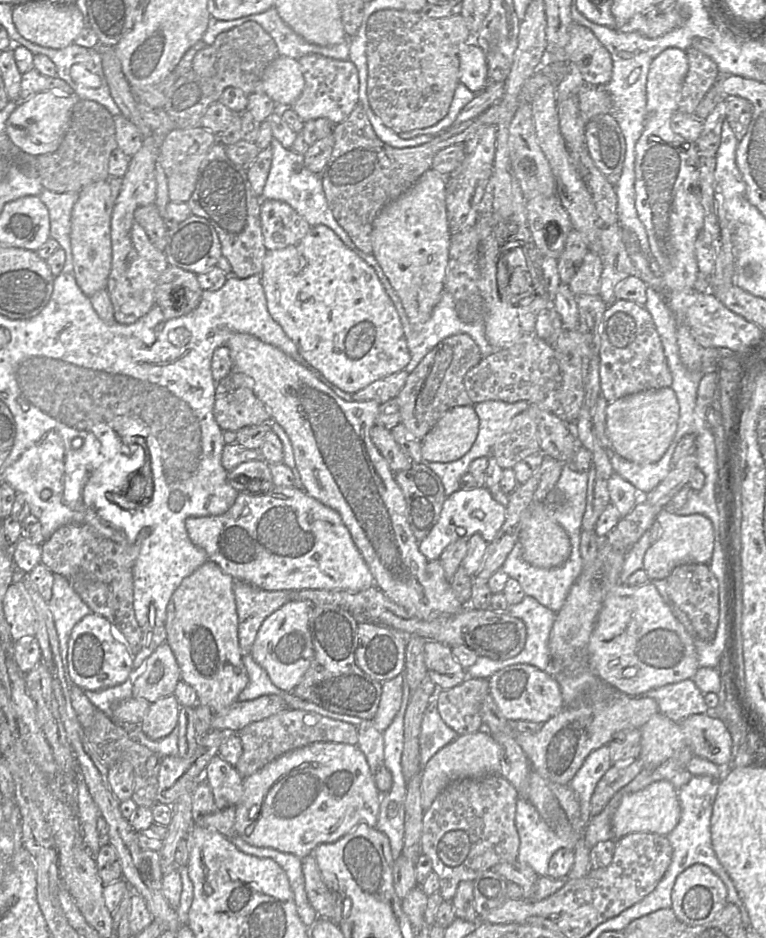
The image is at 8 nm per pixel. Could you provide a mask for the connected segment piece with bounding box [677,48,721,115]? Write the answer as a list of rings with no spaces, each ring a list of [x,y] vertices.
[[[688,48],[685,52],[688,72],[682,84],[677,111],[695,115],[696,108],[720,78],[721,73],[715,61],[699,50]]]

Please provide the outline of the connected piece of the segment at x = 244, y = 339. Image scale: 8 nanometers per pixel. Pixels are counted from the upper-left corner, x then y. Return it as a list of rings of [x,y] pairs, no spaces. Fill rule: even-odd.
[[[232,333],[225,345],[230,351],[233,371],[249,378],[254,393],[270,412],[271,423],[279,424],[288,435],[300,475],[299,486],[309,496],[340,514],[373,575],[374,586],[392,602],[422,620],[453,615],[464,609],[445,577],[440,559],[430,561],[421,554],[419,542],[407,520],[406,500],[395,480],[395,473],[371,440],[370,430],[375,425],[380,404],[374,400],[343,400],[305,366],[253,335]]]

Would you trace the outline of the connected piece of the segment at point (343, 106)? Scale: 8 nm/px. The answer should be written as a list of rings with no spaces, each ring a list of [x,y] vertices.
[[[320,54],[305,55],[298,62],[305,86],[292,109],[304,123],[317,118],[327,118],[333,125],[344,121],[358,103],[359,79],[355,65],[348,59],[341,61]]]

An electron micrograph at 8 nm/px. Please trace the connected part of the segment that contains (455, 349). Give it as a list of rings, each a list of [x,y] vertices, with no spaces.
[[[457,333],[440,341],[408,373],[402,389],[395,397],[400,409],[400,418],[408,434],[422,441],[443,414],[456,406],[473,406],[465,386],[464,376],[482,359],[480,349],[472,337]]]

